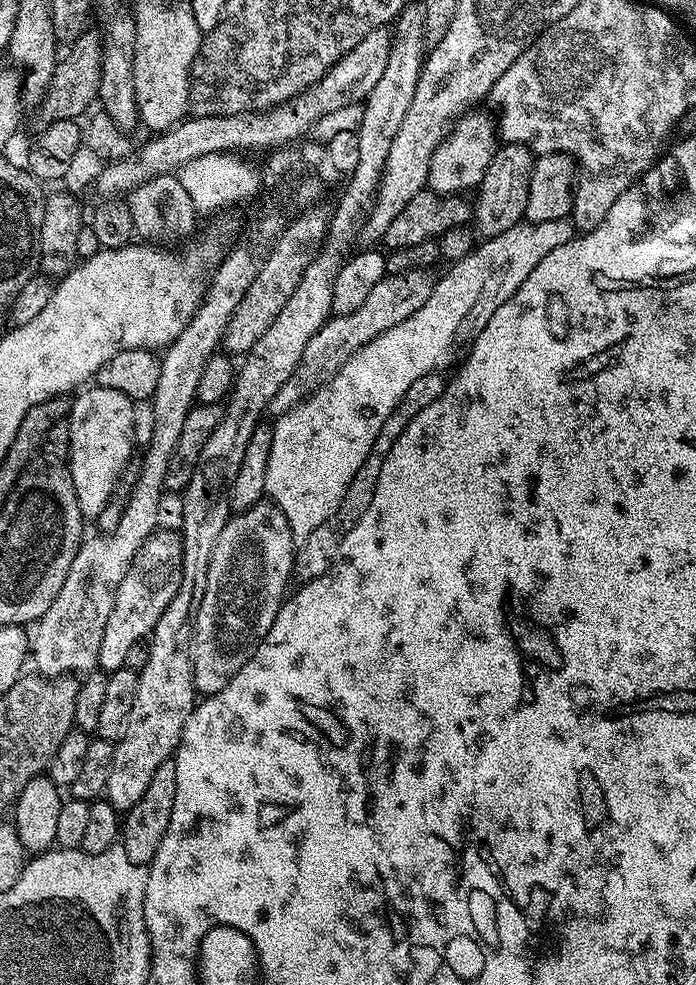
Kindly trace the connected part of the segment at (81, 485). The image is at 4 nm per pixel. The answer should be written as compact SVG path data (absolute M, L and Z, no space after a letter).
M99 386L85 387L80 394L77 400L71 401L70 415L66 420L70 430L66 467L74 482L80 513L86 518L96 518L117 491L119 484L116 483L132 456L135 423L126 394Z

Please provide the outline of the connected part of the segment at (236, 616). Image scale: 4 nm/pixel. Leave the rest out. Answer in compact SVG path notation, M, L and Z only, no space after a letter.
M260 510L253 511L252 516L248 520L249 528L244 525L243 515L236 514L229 519L226 526L222 526L222 534L218 534L218 538L214 542L214 550L210 554L210 570L206 578L206 590L202 594L202 602L196 610L194 617L194 627L192 629L192 681L196 687L197 693L204 696L213 696L218 690L225 688L230 682L230 678L234 678L234 674L238 674L238 670L242 670L242 666L246 666L246 662L252 656L257 644L263 640L264 635L270 630L270 626L274 622L274 618L278 614L281 604L286 599L286 591L284 587L291 581L294 576L294 540L292 544L292 532L288 528L263 528L264 516Z

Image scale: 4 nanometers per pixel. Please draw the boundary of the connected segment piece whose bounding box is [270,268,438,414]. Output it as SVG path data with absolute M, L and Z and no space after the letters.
M432 268L389 272L380 279L378 286L374 286L374 290L370 290L366 302L362 302L362 306L358 306L358 310L354 310L354 314L333 315L329 318L312 335L310 342L306 342L306 350L302 350L302 358L298 362L294 374L290 374L290 378L286 378L282 390L278 390L278 394L274 394L270 405L271 411L273 413L275 411L291 413L299 405L296 403L303 396L308 396L311 392L319 393L324 385L336 375L336 371L359 348L366 346L374 338L378 338L378 334L398 326L398 322L406 322L406 318L410 318L410 314L414 314L422 306L426 306L426 298L430 298L430 294L434 294L436 289L438 276L437 273L434 273Z

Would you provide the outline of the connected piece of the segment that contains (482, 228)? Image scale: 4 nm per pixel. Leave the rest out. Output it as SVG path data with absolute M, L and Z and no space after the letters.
M505 143L493 151L490 166L474 197L474 220L476 224L480 223L478 232L481 237L502 234L525 219L533 163L534 153L527 144Z

